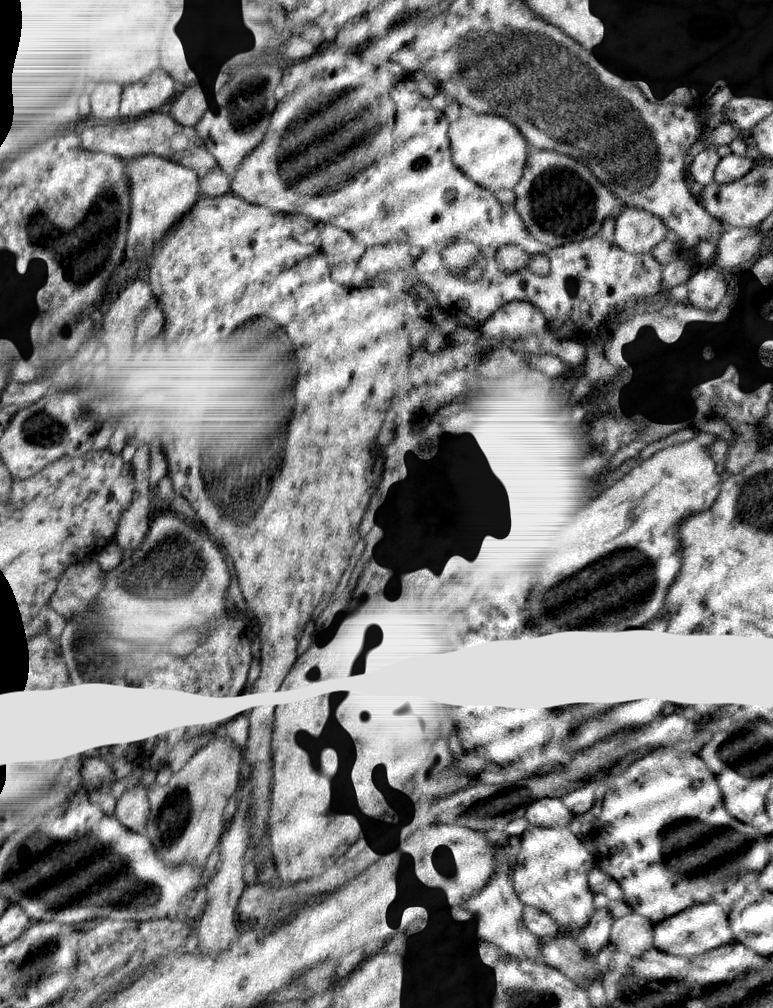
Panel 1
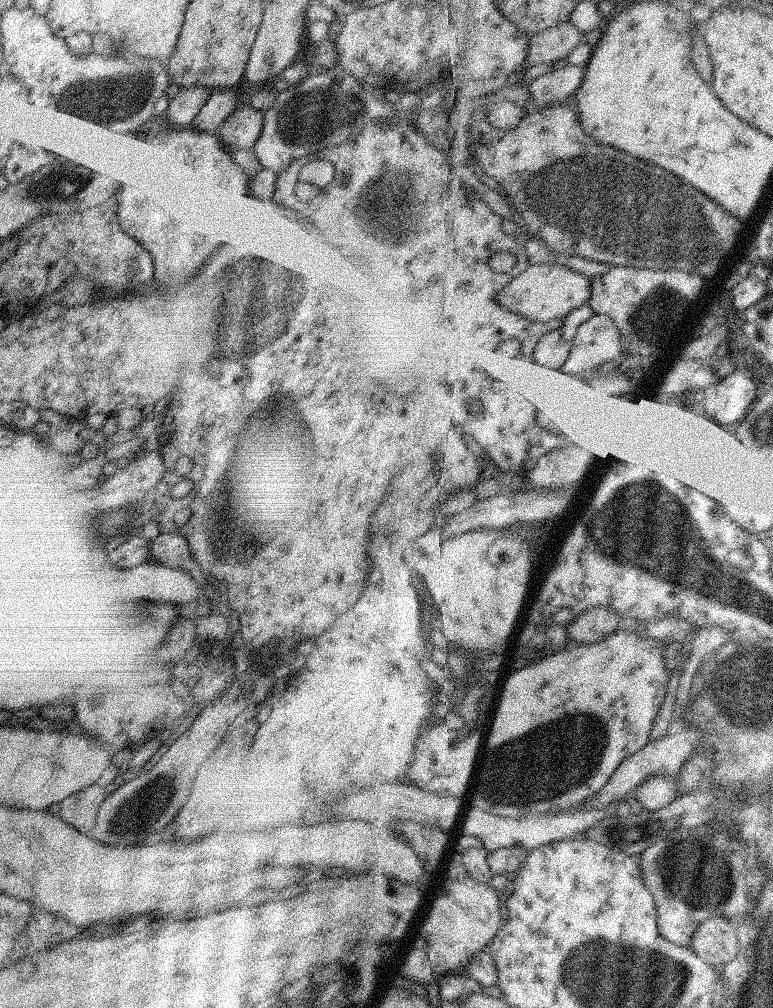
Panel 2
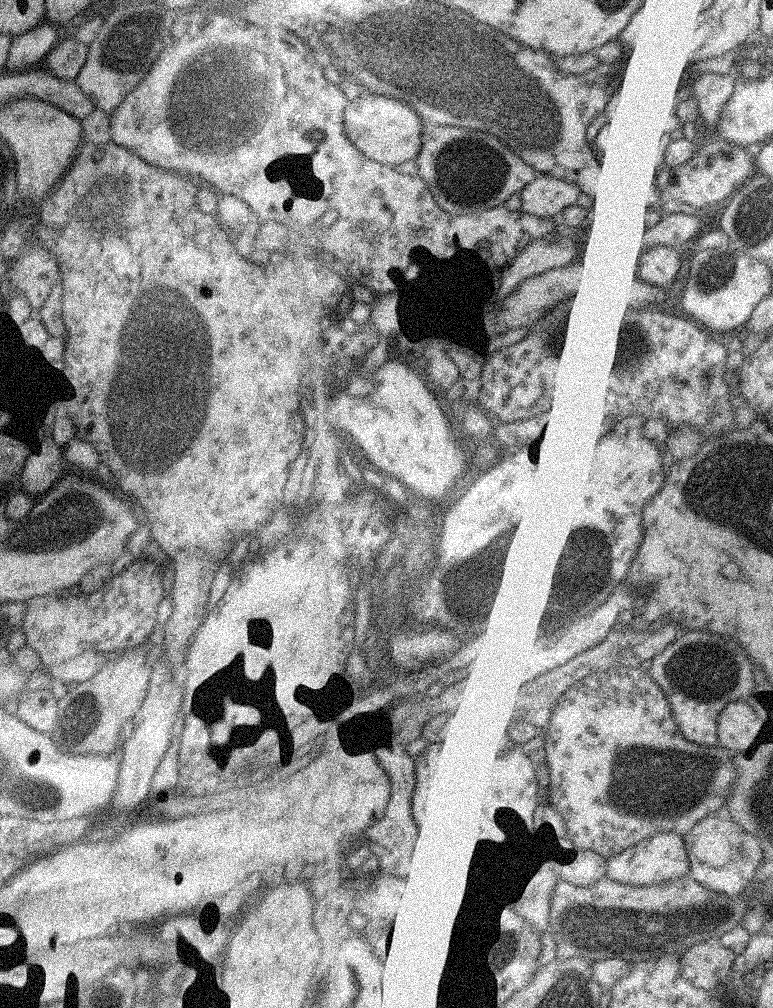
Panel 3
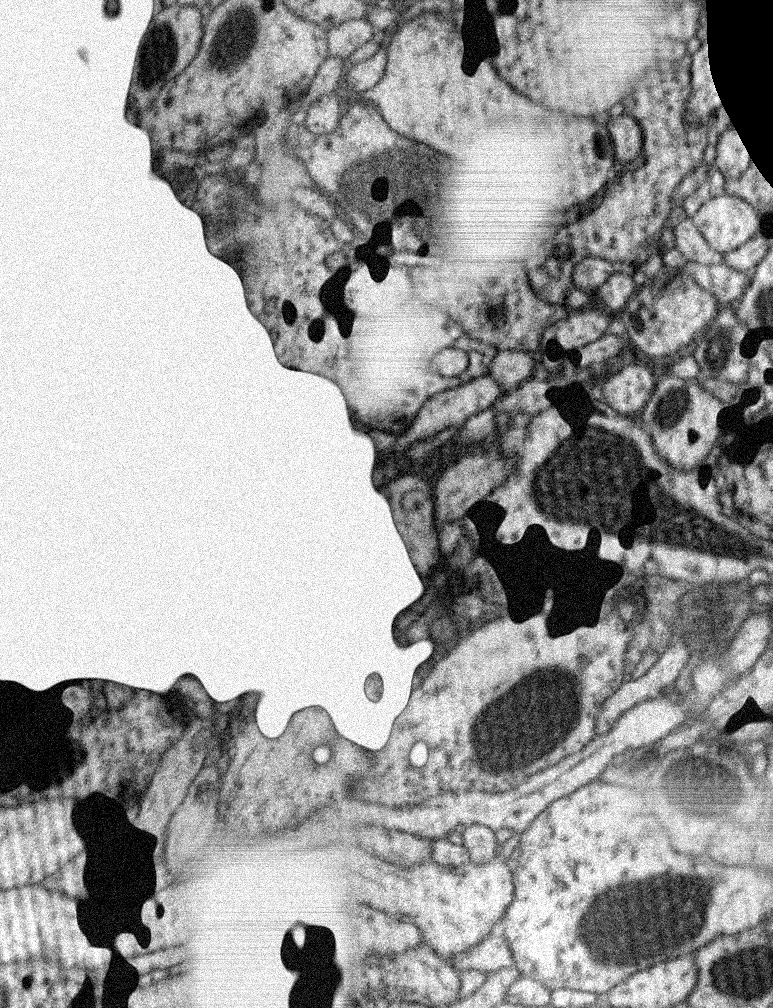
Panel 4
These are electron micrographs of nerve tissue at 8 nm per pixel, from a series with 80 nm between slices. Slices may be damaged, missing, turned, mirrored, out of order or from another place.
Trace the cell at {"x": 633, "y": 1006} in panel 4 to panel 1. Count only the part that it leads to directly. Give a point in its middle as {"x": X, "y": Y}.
{"x": 704, "y": 927}

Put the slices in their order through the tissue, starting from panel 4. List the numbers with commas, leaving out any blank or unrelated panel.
4, 2, 3, 1

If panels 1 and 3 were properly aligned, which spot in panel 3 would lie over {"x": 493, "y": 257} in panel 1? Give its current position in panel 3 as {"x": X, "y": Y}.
{"x": 395, "y": 226}

